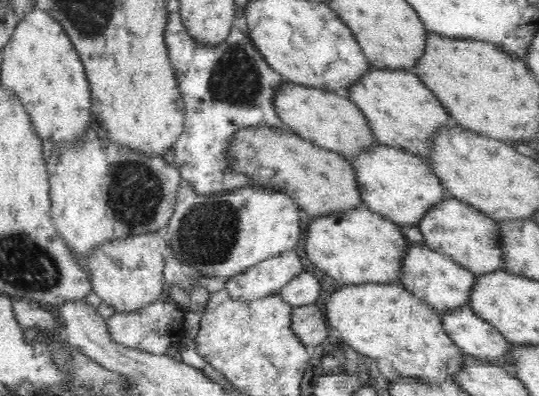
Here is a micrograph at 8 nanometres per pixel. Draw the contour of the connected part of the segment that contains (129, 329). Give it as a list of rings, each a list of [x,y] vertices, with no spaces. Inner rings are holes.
[[[164,296],[152,301],[151,305],[131,311],[131,313],[115,312],[106,320],[106,323],[114,341],[132,349],[165,355],[168,348],[184,333],[184,314],[171,299]]]

